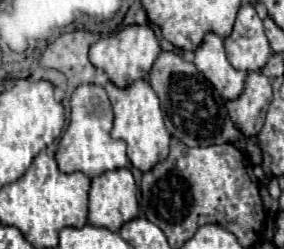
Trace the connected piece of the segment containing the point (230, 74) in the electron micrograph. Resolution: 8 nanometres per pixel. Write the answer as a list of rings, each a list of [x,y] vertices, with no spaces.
[[[208,33],[204,37],[204,43],[194,53],[194,65],[226,101],[238,99],[242,95],[246,73],[236,71],[228,63],[222,37]]]

